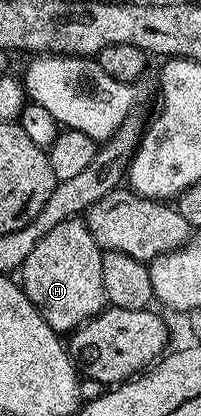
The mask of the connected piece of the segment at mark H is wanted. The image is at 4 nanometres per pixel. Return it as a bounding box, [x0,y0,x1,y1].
[21,217,107,333]

